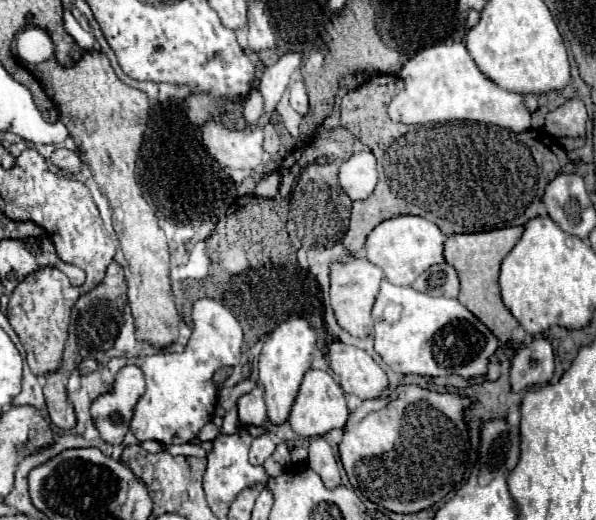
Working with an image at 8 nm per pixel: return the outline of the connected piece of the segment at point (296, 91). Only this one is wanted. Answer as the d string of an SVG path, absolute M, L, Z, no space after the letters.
M296 81L290 87L290 105L292 105L292 109L296 113L308 115L308 111L310 111L310 107L308 107L308 95L306 95L306 89L304 89L302 81Z

